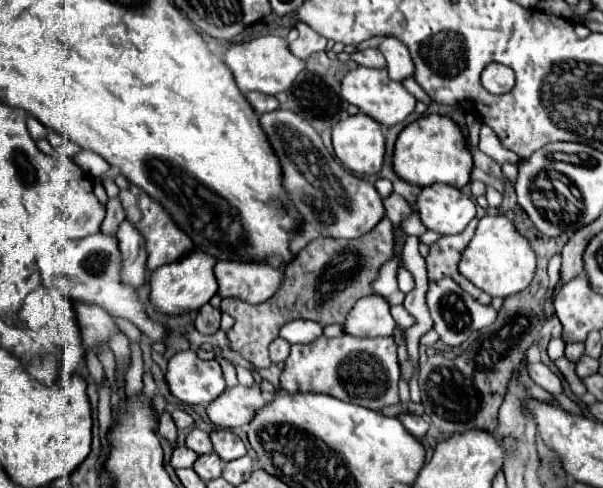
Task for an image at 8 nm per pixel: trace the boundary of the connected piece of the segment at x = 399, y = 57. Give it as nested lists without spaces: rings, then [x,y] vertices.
[[[376,36],[376,38],[368,38],[368,40],[360,42],[360,46],[356,46],[356,48],[358,50],[378,48],[386,58],[386,68],[388,68],[390,78],[394,78],[398,82],[402,78],[406,78],[406,76],[412,76],[412,72],[414,72],[414,64],[412,64],[410,52],[398,38]]]

